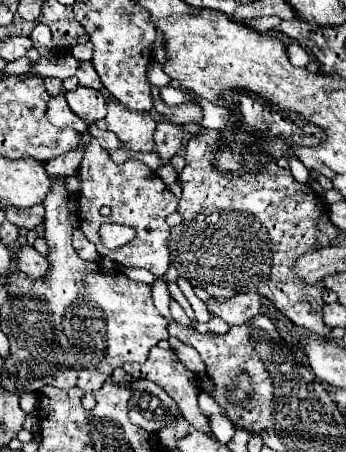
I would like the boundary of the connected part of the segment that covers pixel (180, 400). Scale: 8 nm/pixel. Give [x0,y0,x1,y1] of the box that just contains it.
[123,348,211,434]

